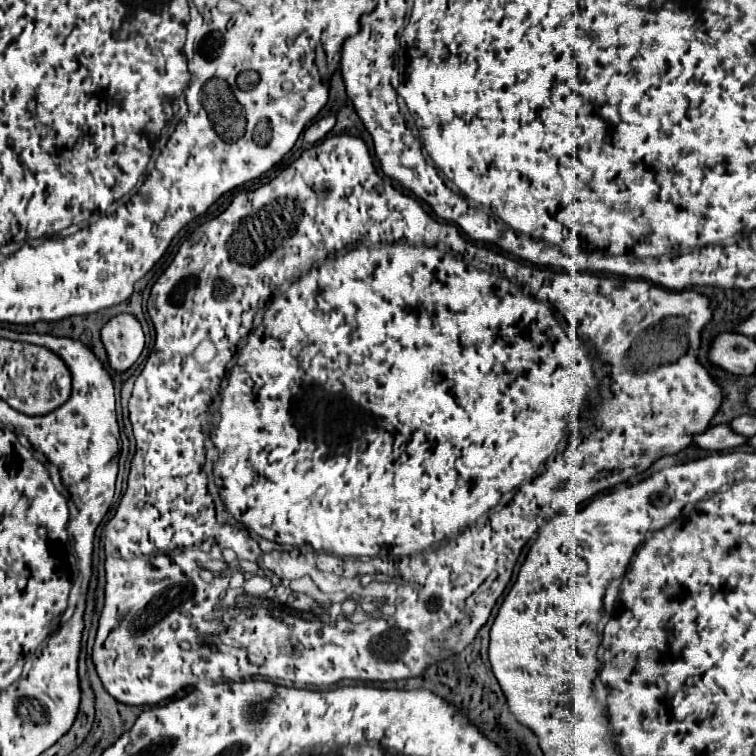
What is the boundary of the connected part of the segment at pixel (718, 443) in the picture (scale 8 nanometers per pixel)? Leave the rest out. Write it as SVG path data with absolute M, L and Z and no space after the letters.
M715 425L715 427L709 427L707 431L699 433L693 443L707 451L727 451L727 449L747 443L747 437L733 433L729 429L729 425Z

